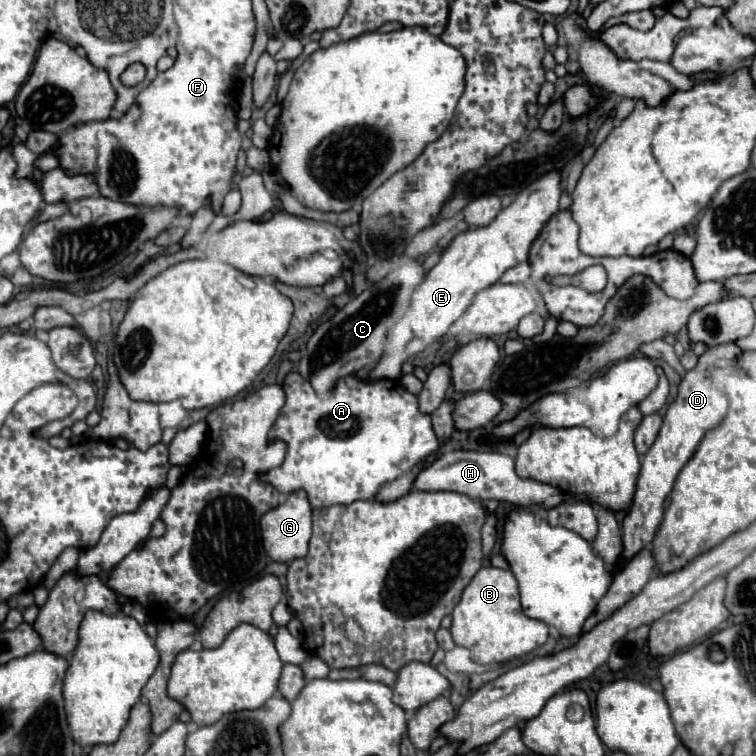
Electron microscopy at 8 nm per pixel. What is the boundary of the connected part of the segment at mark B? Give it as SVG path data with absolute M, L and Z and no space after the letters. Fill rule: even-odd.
M483 566L463 590L461 602L455 606L451 634L457 646L471 652L471 660L477 664L495 664L519 658L543 646L549 636L549 626L527 618L519 604L517 580L509 570Z

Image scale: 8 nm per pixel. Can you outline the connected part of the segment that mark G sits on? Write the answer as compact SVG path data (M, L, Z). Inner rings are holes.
M303 490L289 494L281 506L269 510L263 516L261 538L263 538L265 552L269 552L269 558L275 562L293 562L307 554L307 544L311 538L311 506ZM267 536L269 536L269 542L267 542Z

